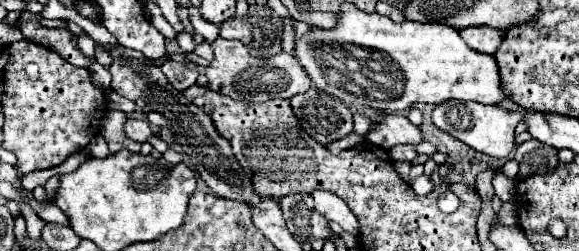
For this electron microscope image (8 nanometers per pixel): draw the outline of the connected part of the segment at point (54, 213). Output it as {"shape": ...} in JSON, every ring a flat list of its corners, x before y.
{"shape":[[52,204,52,206,48,206,46,210,36,210,38,212,38,216,44,220,44,222,56,222,56,224,68,224,68,218,66,218,66,214,62,214,62,210,56,206,56,204]]}

